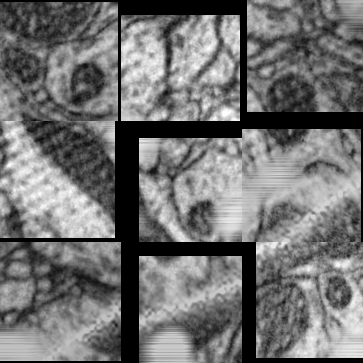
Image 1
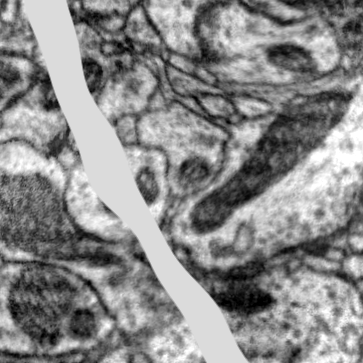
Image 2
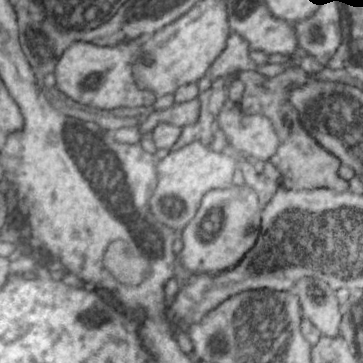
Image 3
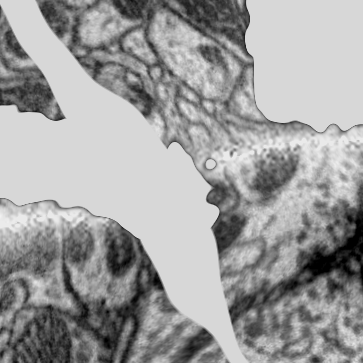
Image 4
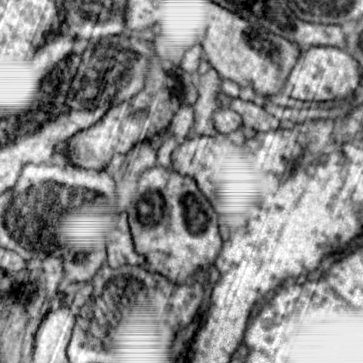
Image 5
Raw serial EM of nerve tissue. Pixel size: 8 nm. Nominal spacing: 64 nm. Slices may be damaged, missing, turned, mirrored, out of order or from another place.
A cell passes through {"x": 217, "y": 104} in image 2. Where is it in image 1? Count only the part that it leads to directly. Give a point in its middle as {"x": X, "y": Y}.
{"x": 173, "y": 151}

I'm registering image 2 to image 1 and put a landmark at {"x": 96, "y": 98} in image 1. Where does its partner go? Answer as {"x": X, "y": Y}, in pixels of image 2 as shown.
{"x": 274, "y": 67}

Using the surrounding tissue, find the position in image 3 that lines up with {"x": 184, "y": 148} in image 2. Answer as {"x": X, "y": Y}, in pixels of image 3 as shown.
{"x": 192, "y": 184}

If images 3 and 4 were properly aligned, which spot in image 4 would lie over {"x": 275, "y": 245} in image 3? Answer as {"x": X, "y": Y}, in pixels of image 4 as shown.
{"x": 49, "y": 257}

